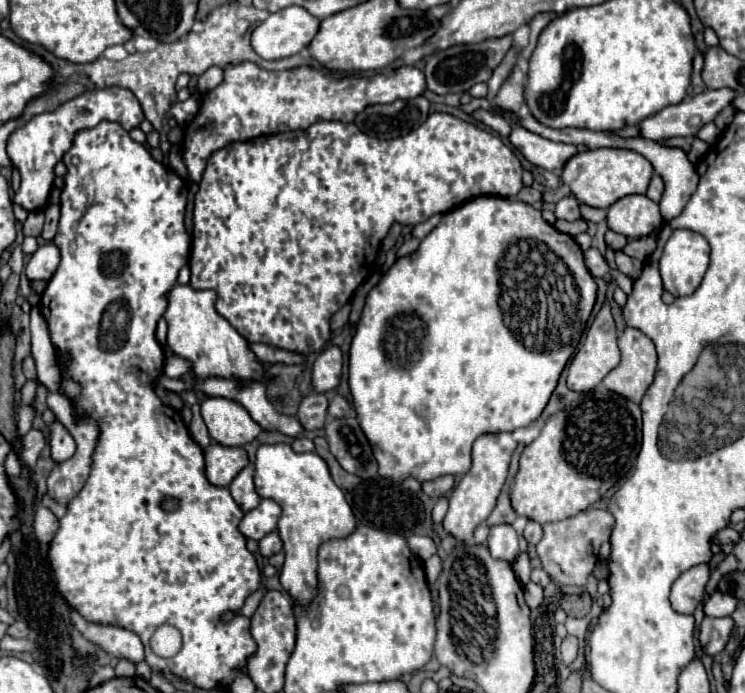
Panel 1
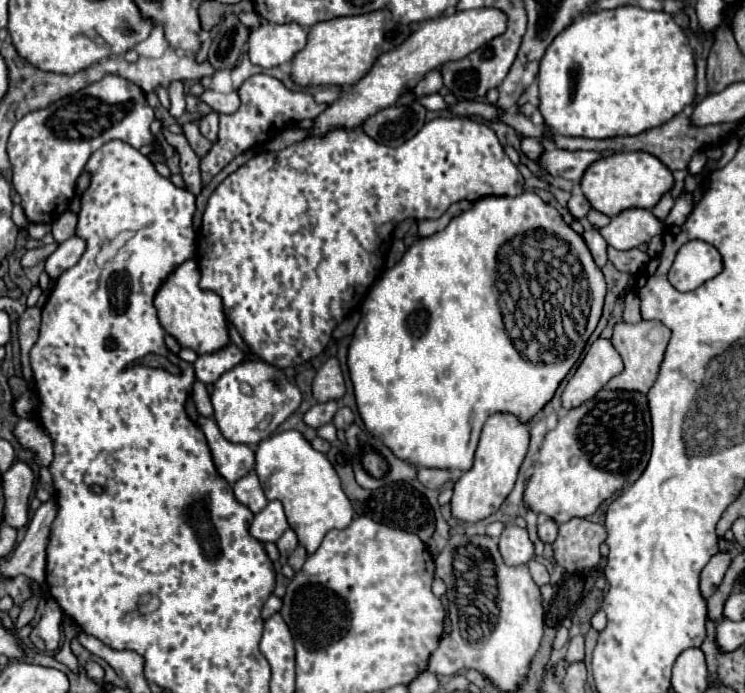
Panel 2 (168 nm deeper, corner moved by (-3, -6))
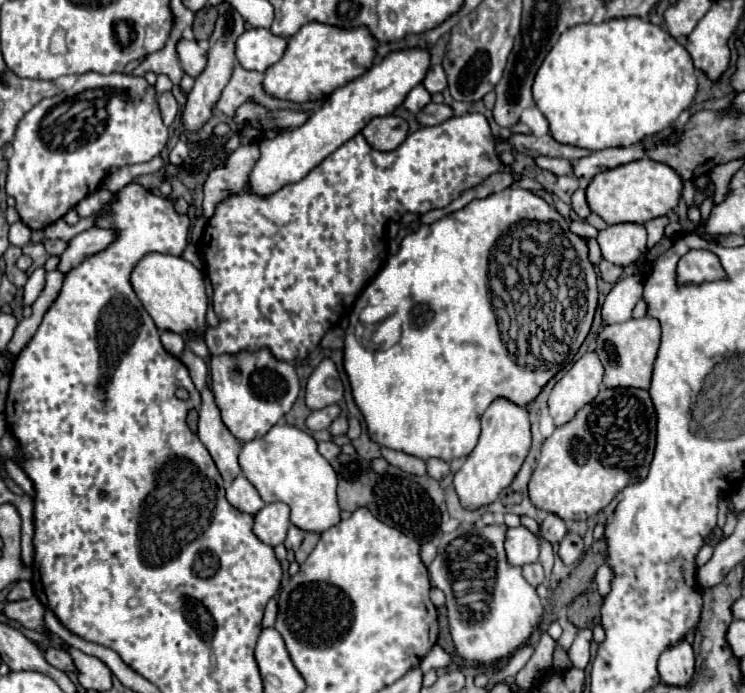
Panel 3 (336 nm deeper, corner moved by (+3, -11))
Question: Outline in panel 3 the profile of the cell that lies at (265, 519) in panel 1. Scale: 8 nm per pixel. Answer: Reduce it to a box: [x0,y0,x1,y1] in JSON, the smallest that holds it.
[255,502,289,546]

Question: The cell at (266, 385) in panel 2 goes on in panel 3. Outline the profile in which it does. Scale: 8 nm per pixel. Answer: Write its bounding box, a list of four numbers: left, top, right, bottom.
[211,348,299,442]

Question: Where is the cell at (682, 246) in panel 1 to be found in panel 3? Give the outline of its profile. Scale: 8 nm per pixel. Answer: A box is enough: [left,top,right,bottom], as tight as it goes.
[677,250,725,284]

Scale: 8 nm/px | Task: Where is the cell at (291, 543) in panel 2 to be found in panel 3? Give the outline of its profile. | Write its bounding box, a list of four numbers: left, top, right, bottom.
[285,526,305,550]

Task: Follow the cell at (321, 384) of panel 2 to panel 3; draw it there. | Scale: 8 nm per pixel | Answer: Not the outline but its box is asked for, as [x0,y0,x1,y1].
[305,358,343,410]

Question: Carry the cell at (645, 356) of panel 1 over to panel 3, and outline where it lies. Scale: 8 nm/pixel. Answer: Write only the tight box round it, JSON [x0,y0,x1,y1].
[597,316,659,388]

